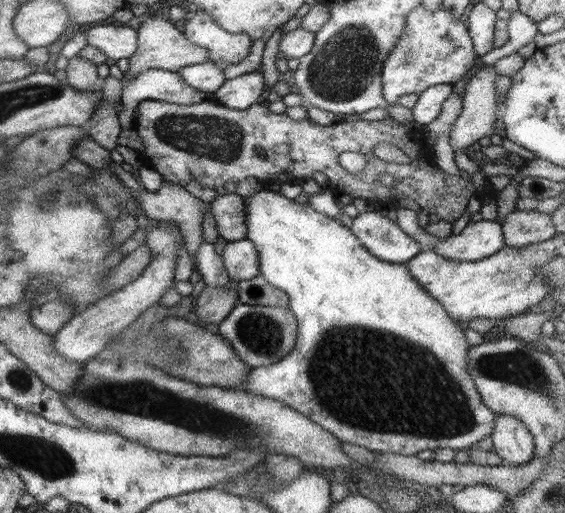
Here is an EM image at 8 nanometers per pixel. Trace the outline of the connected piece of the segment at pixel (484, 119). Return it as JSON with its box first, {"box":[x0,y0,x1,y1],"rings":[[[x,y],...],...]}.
{"box":[449,65,500,151],"rings":[[[484,65],[483,68],[472,72],[472,78],[468,81],[464,93],[461,115],[454,122],[449,137],[455,151],[465,149],[465,147],[476,143],[476,141],[478,142],[482,137],[491,136],[495,124],[500,123],[500,120],[496,117],[496,112],[499,110],[499,106],[496,104],[496,80],[497,71],[494,65]]]}

